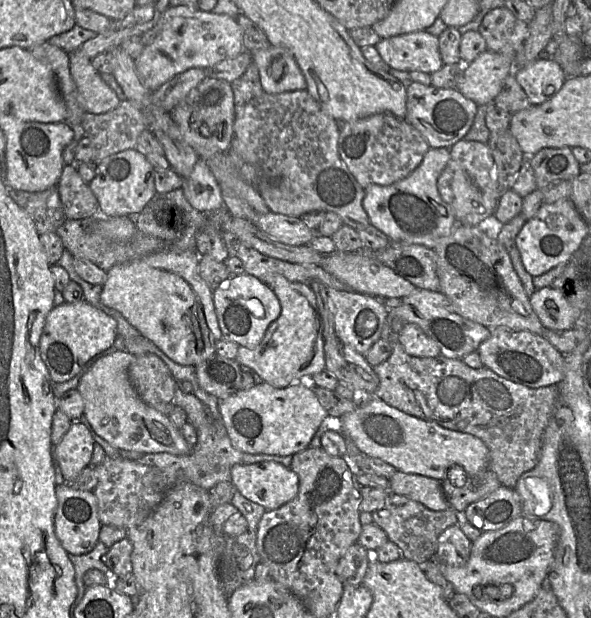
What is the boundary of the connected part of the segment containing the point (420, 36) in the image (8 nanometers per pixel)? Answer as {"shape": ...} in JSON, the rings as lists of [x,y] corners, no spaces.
{"shape":[[[425,31],[380,39],[374,47],[392,69],[432,74],[444,65],[439,53],[438,37]]]}

